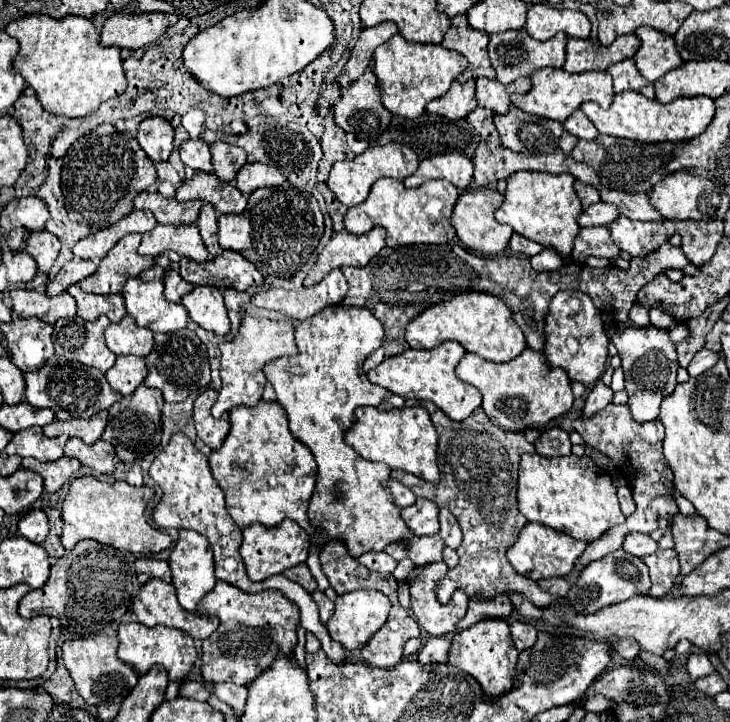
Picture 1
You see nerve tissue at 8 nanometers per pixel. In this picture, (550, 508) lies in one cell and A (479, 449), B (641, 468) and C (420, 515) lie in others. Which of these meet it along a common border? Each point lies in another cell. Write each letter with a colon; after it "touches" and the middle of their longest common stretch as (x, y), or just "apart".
A: touches (517, 486)
B: touches (607, 530)
C: apart

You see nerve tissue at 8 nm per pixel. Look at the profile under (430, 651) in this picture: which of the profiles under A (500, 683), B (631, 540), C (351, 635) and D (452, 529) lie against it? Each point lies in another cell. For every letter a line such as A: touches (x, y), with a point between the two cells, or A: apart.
A: touches (450, 649)
B: apart
C: apart
D: apart

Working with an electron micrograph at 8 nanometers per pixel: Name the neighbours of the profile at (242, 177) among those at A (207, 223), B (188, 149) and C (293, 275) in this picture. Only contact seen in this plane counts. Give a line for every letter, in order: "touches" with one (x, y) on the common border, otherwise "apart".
A: apart
B: apart
C: touches (264, 187)

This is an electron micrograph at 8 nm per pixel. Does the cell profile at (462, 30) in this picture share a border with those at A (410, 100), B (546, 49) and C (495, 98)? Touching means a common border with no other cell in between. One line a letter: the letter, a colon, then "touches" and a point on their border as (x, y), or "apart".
A: touches (459, 53)
B: touches (489, 58)
C: touches (485, 77)

